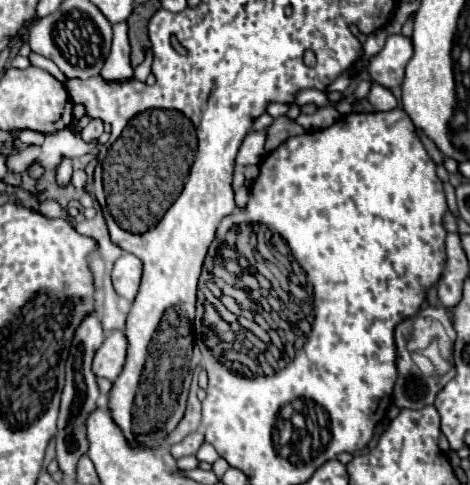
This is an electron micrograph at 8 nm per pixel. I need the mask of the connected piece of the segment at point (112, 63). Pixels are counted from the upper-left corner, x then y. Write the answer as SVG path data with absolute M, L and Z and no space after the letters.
M114 24L114 42L112 42L112 52L108 60L104 62L104 68L100 76L106 82L126 82L134 78L134 68L130 66L130 44L128 44L128 34L126 34L126 24Z

